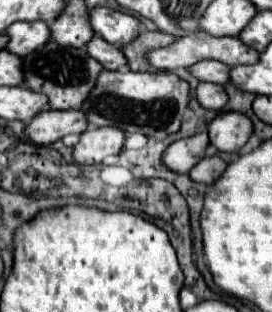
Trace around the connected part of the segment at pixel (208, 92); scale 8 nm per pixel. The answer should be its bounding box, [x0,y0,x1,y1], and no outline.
[195,82,229,110]

